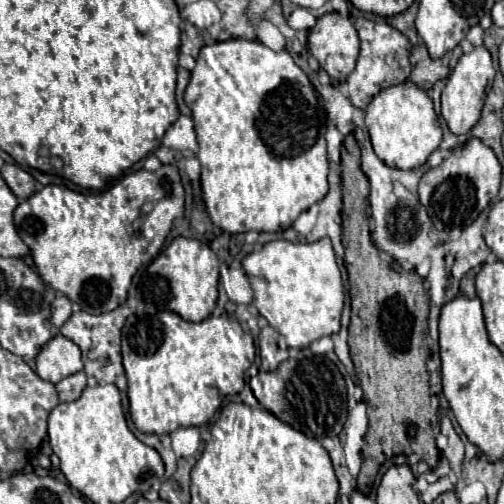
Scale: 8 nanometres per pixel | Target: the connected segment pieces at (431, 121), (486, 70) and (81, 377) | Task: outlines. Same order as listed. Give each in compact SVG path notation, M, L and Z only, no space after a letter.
M408 80L402 84L382 88L370 100L366 108L366 126L376 156L384 164L400 170L420 168L442 142L442 128L438 124L438 116L434 112L430 96L424 88L418 88Z
M484 46L474 48L472 52L464 54L456 68L452 70L444 90L442 90L442 114L446 118L446 124L450 128L450 132L454 134L468 134L474 124L480 120L480 112L484 106L484 98L486 98L486 86L488 82L492 82L496 70L492 64L492 56Z
M76 372L68 378L64 378L62 382L56 384L56 390L58 390L58 396L62 402L68 402L68 400L76 400L82 390L86 386L86 374L84 372Z

